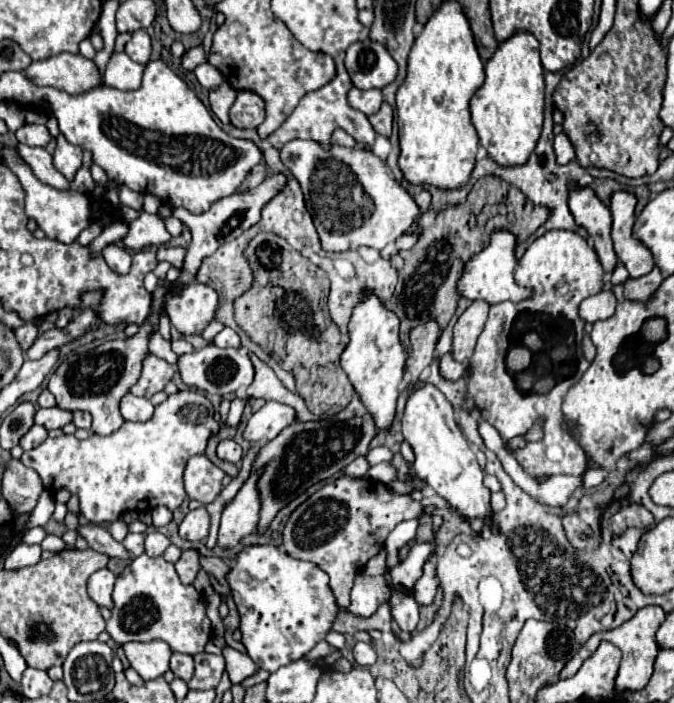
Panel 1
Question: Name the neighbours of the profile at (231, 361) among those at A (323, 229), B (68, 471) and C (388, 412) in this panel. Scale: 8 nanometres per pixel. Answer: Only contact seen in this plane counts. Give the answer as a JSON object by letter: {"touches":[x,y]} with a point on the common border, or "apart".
{"A":"apart","B":{"touches":[197,390]},"C":"apart"}

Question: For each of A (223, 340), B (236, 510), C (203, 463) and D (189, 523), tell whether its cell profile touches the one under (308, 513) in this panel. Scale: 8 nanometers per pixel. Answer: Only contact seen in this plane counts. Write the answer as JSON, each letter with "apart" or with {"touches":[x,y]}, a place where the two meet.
{"A":"apart","B":"apart","C":"apart","D":"apart"}

